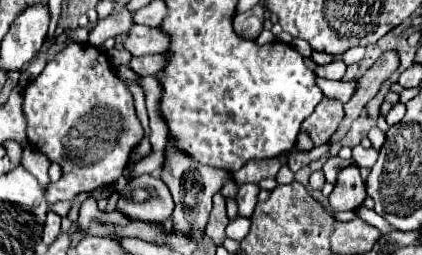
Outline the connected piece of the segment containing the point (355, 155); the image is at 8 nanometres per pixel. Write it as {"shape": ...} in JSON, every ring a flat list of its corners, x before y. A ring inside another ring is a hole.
{"shape":[[357,145,352,149,352,159,358,167,362,169,370,169,378,159,378,151,374,147,366,149,361,145]]}

